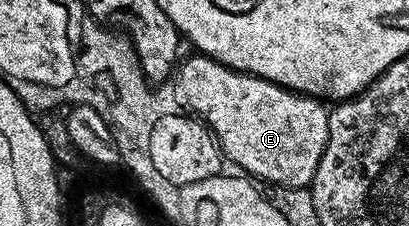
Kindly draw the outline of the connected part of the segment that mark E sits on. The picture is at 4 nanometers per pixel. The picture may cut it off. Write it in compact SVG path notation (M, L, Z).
M185 56L175 70L176 89L180 92L181 99L193 109L189 110L215 134L224 156L253 176L276 185L284 185L287 189L311 186L328 142L329 110L325 102L309 97L306 93L293 93L291 89L284 89L261 77L253 77L250 73L239 73L212 57L192 56L196 57Z

